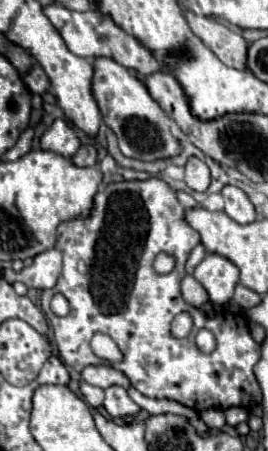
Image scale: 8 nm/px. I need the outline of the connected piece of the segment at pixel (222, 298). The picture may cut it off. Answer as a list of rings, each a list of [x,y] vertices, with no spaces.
[[[206,253],[202,263],[194,269],[194,277],[208,291],[214,305],[224,305],[232,299],[240,273],[230,259],[218,253]]]

